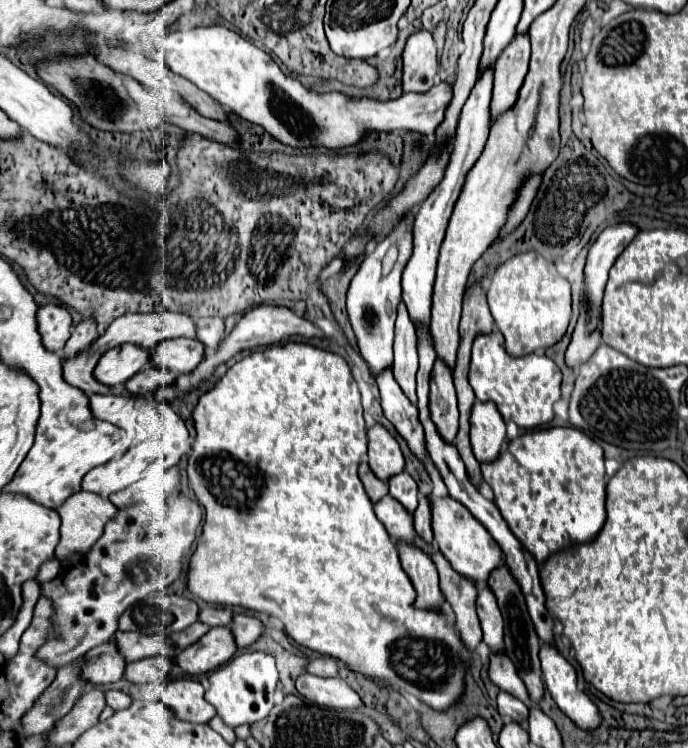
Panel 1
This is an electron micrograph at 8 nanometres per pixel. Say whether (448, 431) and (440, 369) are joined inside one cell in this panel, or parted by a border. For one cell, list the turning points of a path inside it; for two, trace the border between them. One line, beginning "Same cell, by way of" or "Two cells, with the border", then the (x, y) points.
Same cell, by way of (453, 412)

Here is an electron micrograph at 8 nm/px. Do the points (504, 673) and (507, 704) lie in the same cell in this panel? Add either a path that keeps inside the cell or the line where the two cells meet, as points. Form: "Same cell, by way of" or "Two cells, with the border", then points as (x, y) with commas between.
Two cells, with the border (501, 691), (514, 695), (517, 699), (523, 701), (523, 703), (526, 703), (527, 707), (530, 708)

